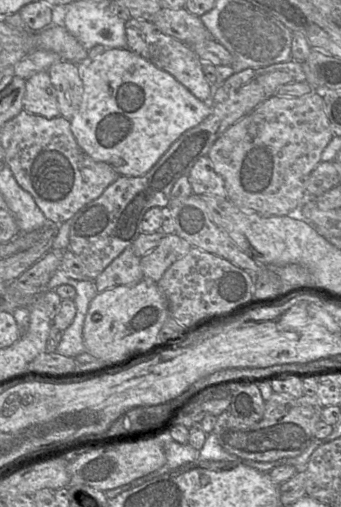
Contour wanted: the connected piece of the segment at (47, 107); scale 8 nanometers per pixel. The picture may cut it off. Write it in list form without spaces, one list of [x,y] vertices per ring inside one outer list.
[[[47,72],[26,79],[23,111],[45,118],[60,116],[55,89]]]

